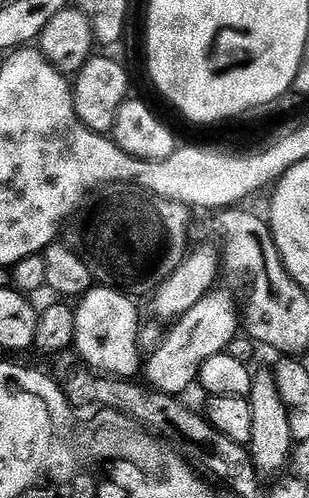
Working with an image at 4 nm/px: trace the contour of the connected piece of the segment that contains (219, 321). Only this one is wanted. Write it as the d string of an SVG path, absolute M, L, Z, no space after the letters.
M212 296L200 298L187 313L175 321L172 327L151 351L151 356L168 356L164 360L164 368L160 368L160 380L146 380L149 387L158 392L170 393L175 396L183 395L190 384L199 377L200 367L206 358L224 351L226 344L235 335L238 328L238 318L233 312L224 312L223 308L212 299Z

